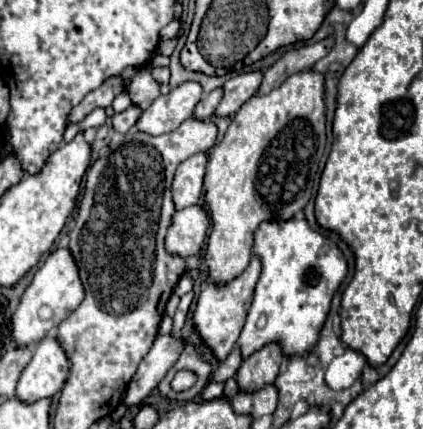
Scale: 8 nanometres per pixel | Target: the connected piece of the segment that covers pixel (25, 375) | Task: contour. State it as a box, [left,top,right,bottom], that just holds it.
[16,338,68,404]

